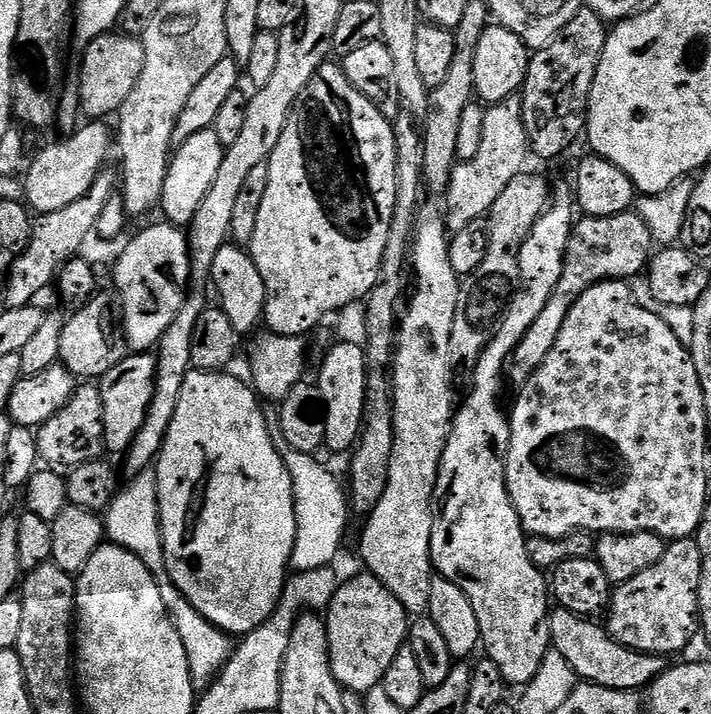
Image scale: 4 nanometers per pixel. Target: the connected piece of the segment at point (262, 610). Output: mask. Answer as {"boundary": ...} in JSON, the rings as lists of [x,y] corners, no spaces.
{"boundary":[[[190,370],[182,382],[182,394],[178,394],[178,406],[174,410],[174,418],[168,427],[164,439],[164,448],[154,465],[156,473],[156,489],[158,490],[158,510],[160,511],[160,536],[164,539],[164,557],[166,570],[170,570],[170,578],[174,586],[214,626],[227,632],[233,638],[243,638],[256,627],[266,622],[279,605],[285,581],[290,576],[291,554],[296,540],[295,490],[291,482],[290,470],[280,456],[271,440],[267,429],[266,418],[261,401],[251,387],[248,388],[236,376],[227,376],[227,371],[202,372]]]}

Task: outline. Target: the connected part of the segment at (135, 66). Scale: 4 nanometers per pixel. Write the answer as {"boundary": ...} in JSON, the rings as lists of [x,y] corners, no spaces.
{"boundary":[[[113,30],[91,40],[83,49],[84,61],[80,64],[80,111],[89,121],[100,122],[104,116],[115,117],[130,98],[142,70],[146,66],[146,50],[140,36],[129,36],[120,30]]]}

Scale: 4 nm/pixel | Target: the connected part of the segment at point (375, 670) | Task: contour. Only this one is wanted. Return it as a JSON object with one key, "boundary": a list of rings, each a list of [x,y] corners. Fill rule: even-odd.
{"boundary":[[[369,572],[361,573],[362,574],[350,579],[348,582],[343,581],[339,585],[335,596],[333,596],[330,605],[326,609],[325,620],[327,622],[328,641],[330,642],[331,650],[331,672],[334,674],[335,680],[347,691],[366,694],[370,689],[379,687],[383,683],[387,667],[389,667],[390,663],[394,660],[394,655],[397,654],[398,650],[404,646],[405,640],[407,639],[407,631],[410,627],[410,620],[408,613],[400,601],[394,596],[394,594],[392,594],[392,592],[390,592],[390,590],[385,588],[382,582],[378,581],[376,576]]]}

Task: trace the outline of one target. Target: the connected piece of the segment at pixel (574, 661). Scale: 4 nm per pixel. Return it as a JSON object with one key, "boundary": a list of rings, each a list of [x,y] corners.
{"boundary":[[[557,607],[548,618],[548,635],[551,647],[558,654],[562,654],[562,658],[566,658],[566,662],[570,662],[570,666],[576,671],[576,675],[581,681],[623,692],[636,692],[641,690],[640,688],[647,689],[652,681],[659,678],[666,670],[665,657],[652,656],[648,652],[636,652],[632,648],[622,646],[601,625],[599,628],[595,624],[596,622],[595,619],[579,616],[561,607]]]}

